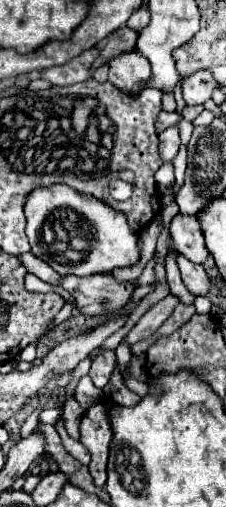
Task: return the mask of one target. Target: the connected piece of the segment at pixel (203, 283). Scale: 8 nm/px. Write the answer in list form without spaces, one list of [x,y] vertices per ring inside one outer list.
[[[177,254],[177,266],[181,270],[181,278],[183,278],[183,284],[187,286],[187,290],[195,296],[201,296],[209,290],[209,278],[203,270],[201,264],[193,264],[191,260],[187,260],[185,256]]]

